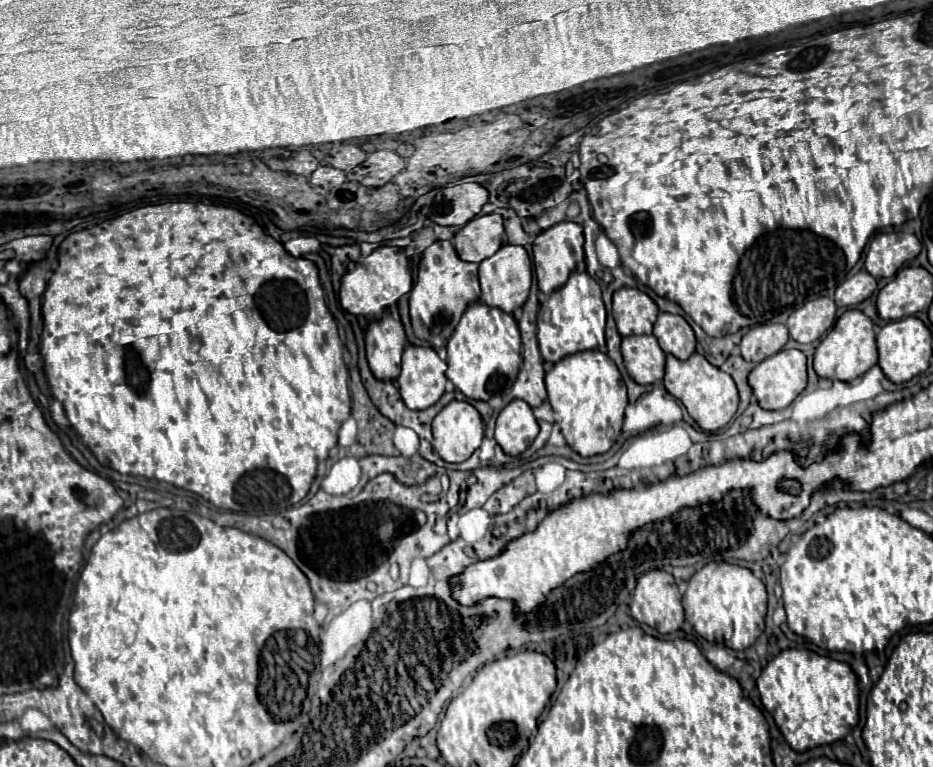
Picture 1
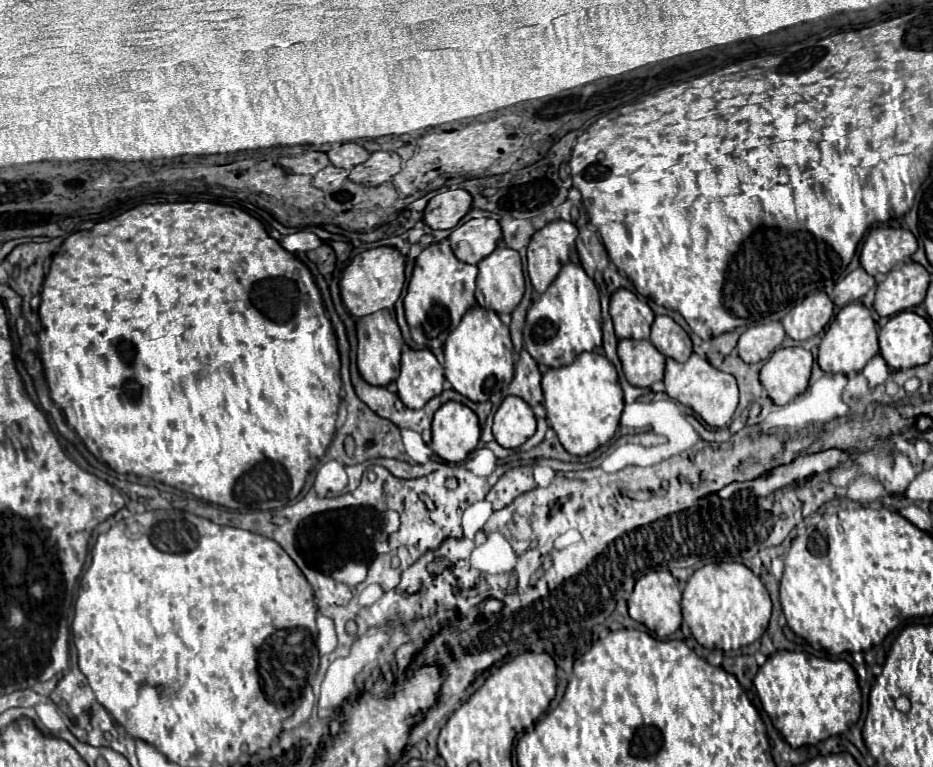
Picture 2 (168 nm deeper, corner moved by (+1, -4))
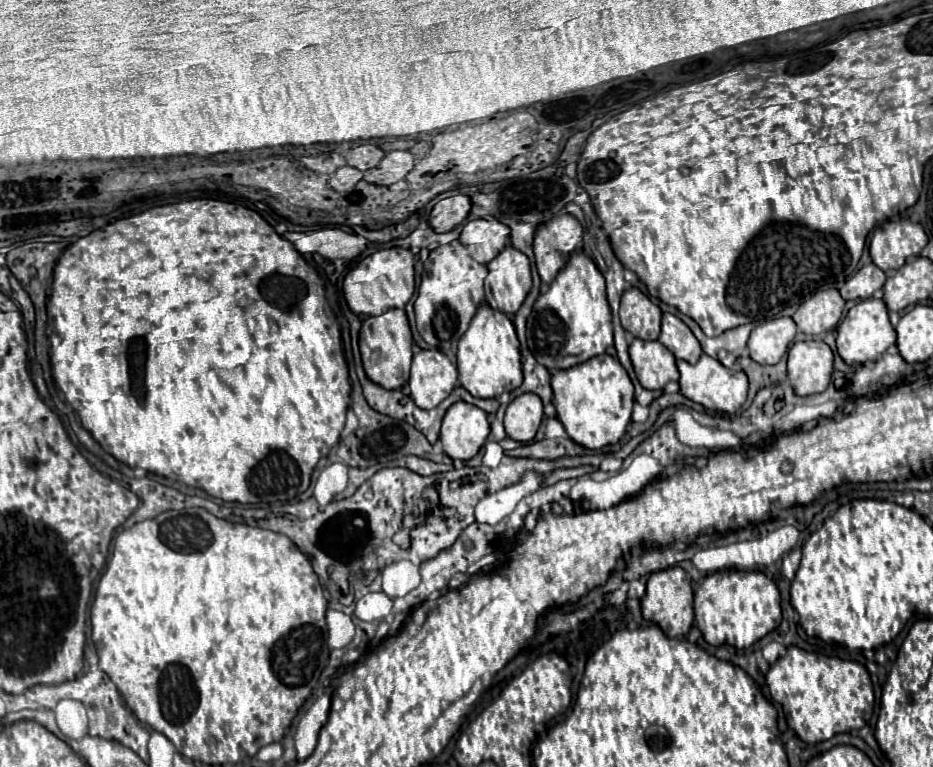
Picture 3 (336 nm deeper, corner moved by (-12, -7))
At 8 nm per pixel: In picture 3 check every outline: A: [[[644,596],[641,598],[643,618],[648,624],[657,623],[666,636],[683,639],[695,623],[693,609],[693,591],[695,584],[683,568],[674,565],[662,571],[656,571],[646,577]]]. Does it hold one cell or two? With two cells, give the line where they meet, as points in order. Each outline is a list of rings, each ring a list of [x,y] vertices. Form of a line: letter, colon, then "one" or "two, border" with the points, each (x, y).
A: one

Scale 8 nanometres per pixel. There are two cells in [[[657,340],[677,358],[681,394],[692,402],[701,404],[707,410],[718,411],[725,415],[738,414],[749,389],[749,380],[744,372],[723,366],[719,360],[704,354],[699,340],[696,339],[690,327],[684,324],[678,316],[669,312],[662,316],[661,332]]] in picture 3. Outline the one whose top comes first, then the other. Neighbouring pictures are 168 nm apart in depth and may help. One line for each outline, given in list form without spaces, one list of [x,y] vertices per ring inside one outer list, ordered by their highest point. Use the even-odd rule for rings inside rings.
[[[669,312],[662,316],[661,332],[657,340],[666,346],[674,357],[686,361],[687,364],[696,364],[703,354],[701,344],[690,327]]]
[[[704,353],[696,364],[687,364],[686,361],[677,359],[677,367],[680,373],[679,392],[686,398],[720,414],[735,415],[741,410],[749,389],[749,380],[744,372],[723,366],[719,360]]]

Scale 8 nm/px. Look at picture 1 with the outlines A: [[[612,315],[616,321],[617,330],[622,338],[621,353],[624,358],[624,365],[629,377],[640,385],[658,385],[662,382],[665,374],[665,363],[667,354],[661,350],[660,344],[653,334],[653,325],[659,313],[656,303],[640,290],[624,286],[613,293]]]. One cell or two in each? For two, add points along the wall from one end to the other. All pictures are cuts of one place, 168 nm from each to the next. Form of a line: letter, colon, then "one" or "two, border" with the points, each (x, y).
A: two, border (652, 334), (630, 334), (623, 337)

